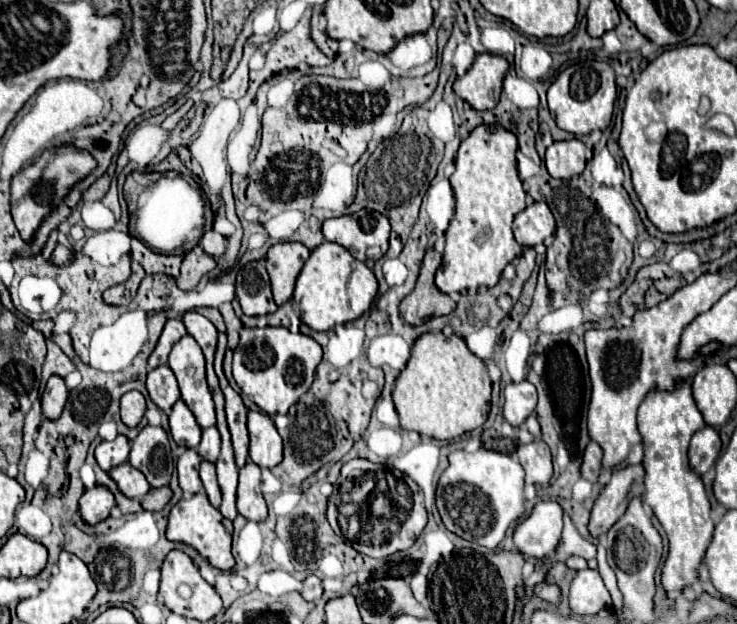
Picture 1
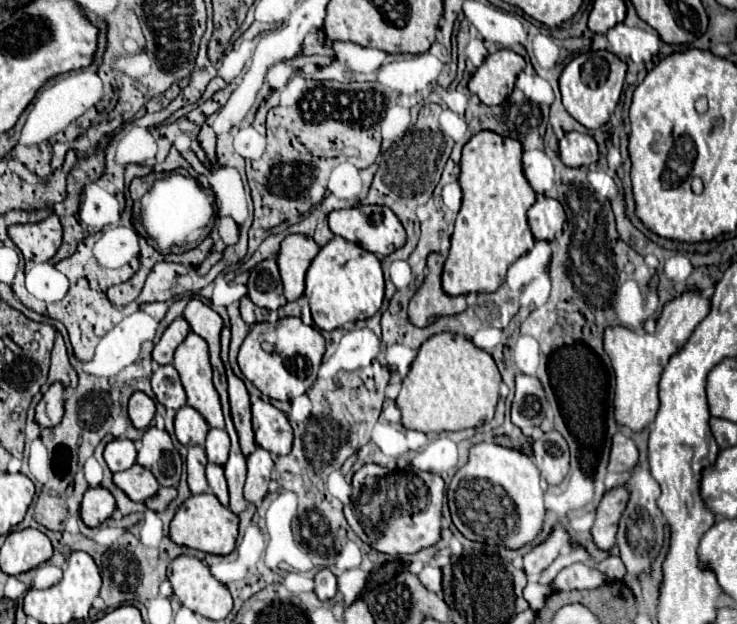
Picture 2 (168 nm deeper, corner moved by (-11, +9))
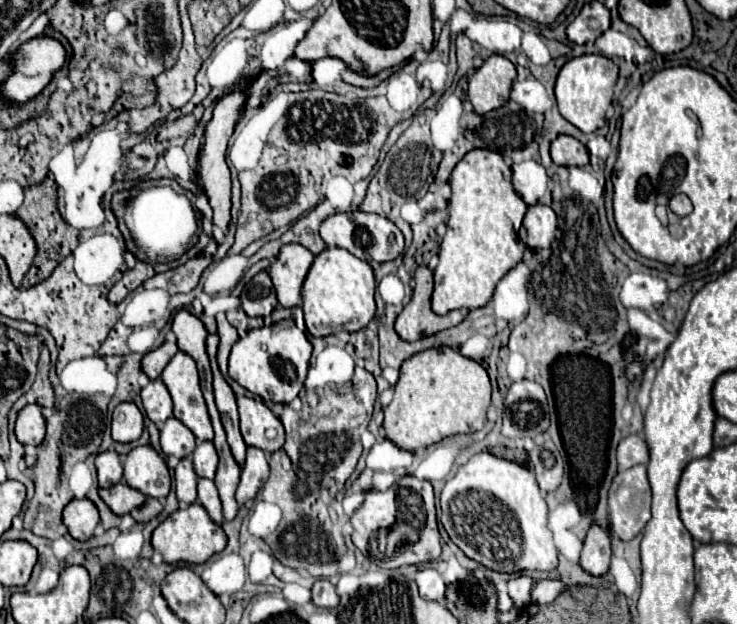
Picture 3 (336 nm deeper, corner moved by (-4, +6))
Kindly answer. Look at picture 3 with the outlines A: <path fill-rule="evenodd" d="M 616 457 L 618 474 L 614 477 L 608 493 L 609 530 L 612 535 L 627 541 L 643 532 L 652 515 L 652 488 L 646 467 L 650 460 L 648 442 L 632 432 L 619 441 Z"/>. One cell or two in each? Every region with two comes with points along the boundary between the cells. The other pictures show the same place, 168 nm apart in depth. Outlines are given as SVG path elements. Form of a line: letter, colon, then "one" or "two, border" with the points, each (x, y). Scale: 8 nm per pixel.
A: two, border (645, 465), (639, 463), (618, 471)

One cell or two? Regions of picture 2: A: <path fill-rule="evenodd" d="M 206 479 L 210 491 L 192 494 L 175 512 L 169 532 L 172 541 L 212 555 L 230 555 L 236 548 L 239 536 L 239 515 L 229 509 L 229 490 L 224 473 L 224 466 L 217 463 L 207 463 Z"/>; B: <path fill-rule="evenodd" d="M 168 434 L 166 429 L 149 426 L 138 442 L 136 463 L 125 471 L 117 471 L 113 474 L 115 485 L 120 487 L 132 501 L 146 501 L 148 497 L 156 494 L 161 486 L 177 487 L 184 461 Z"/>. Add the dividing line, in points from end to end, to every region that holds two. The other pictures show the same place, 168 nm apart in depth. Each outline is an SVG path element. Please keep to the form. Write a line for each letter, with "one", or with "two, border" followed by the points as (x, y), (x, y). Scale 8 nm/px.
A: two, border (210, 491), (223, 504), (228, 506)
B: two, border (136, 463), (138, 462), (145, 466), (161, 485)

